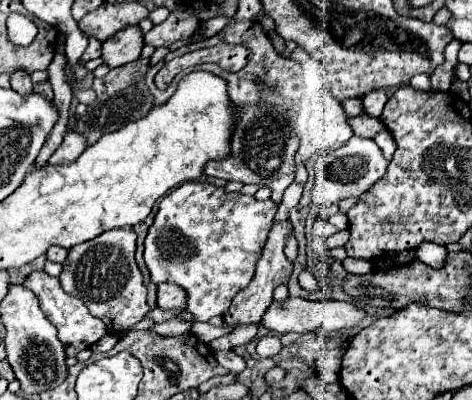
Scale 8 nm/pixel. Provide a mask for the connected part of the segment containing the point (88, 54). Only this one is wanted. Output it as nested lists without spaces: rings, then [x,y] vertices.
[[[89,38],[89,44],[81,56],[81,62],[91,60],[91,58],[99,58],[101,56],[101,42],[97,42],[97,38]]]

